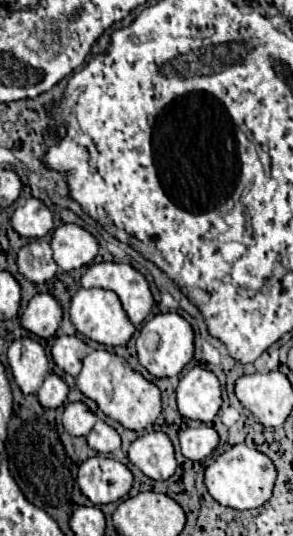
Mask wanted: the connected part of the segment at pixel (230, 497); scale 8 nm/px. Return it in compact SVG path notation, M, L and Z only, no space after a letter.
M233 445L229 451L221 453L205 469L205 487L217 503L237 511L245 511L245 509L261 507L271 497L275 477L277 477L277 471L271 459L267 459L263 453L247 445Z

